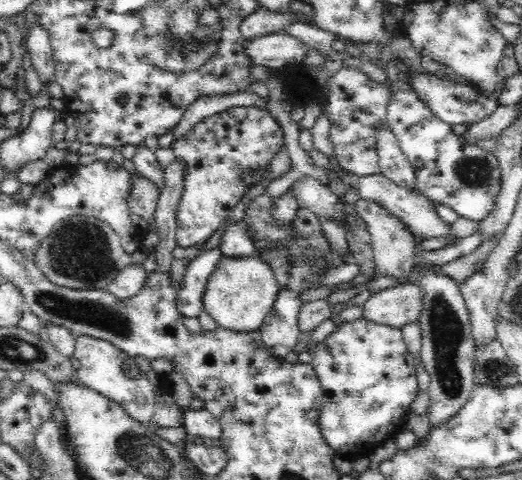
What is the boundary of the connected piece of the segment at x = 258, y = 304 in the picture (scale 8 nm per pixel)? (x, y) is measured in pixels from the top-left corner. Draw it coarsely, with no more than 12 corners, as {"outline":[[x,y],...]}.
{"outline":[[223,256],[200,298],[218,326],[258,331],[278,285],[258,257]]}

